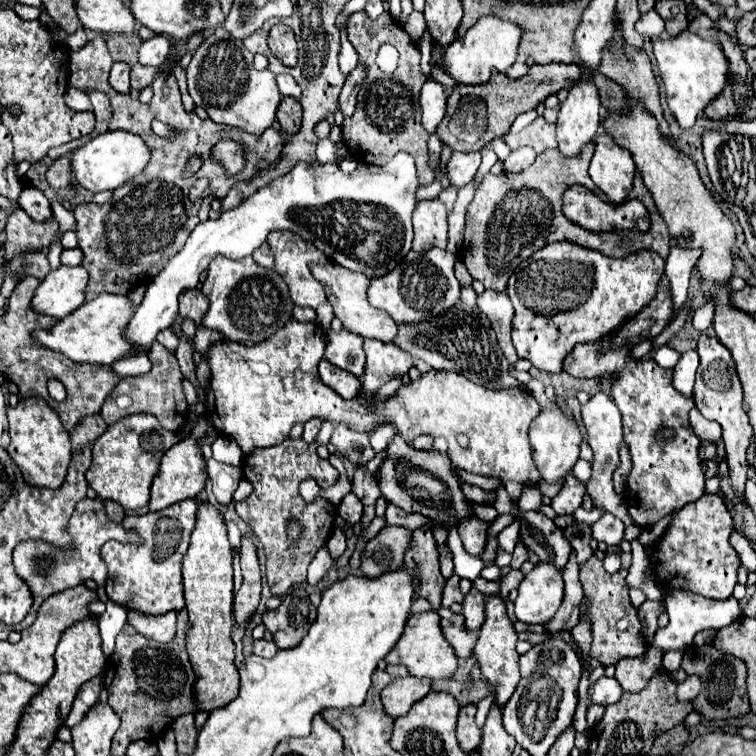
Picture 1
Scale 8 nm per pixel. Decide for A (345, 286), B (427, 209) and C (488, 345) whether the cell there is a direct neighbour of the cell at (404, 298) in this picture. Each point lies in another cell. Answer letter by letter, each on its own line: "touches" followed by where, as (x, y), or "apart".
A: touches (376, 306)
B: touches (427, 249)
C: touches (435, 315)

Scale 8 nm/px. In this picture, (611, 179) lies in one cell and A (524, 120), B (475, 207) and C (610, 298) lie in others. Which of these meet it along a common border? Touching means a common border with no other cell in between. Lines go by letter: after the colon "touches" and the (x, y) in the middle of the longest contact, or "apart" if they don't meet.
A: apart
B: touches (590, 162)
C: apart

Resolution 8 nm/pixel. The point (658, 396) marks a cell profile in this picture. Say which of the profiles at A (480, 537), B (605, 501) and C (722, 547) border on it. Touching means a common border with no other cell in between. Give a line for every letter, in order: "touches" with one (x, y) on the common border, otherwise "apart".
A: apart
B: touches (620, 415)
C: touches (688, 503)

